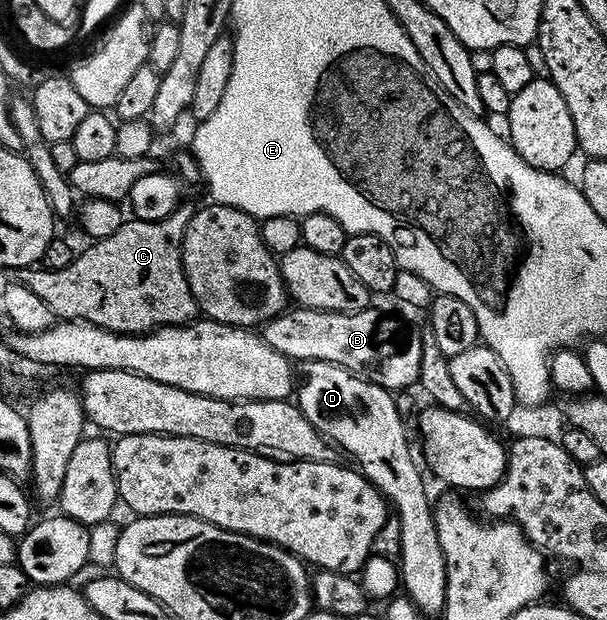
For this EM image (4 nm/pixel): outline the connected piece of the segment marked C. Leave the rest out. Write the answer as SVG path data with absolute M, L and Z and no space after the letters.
M180 203L171 216L163 220L128 219L115 233L96 239L84 252L76 255L65 270L56 272L21 268L17 272L18 283L29 286L59 320L85 320L110 332L152 332L154 328L168 328L174 324L190 324L196 319L197 305L189 290L189 282L183 273L183 232L191 221L192 205Z

